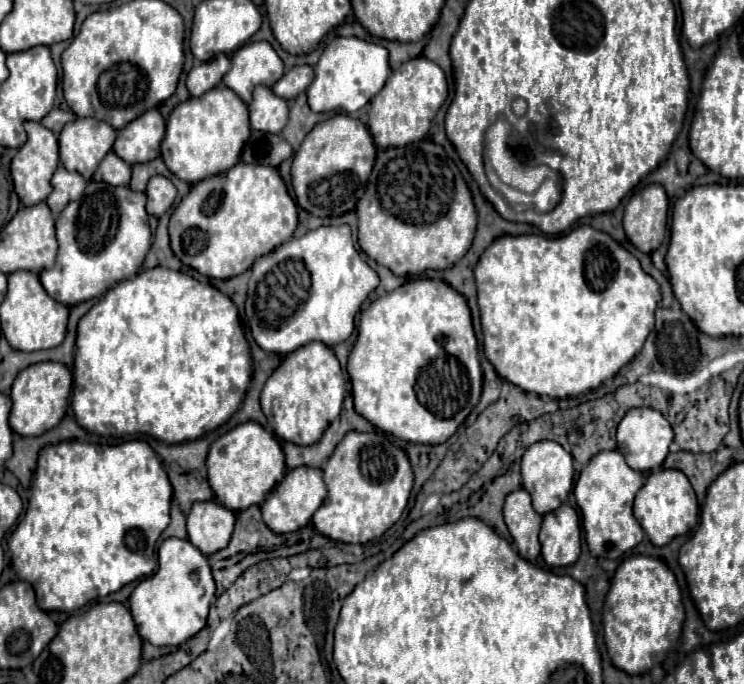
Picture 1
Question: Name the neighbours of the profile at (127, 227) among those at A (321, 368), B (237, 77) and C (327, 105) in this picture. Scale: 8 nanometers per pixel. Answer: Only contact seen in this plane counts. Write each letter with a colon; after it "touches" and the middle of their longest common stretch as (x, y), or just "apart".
A: apart
B: apart
C: apart

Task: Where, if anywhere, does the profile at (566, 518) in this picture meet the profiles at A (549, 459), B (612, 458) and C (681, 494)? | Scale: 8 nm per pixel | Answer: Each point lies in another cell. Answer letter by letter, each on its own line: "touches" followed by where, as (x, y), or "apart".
A: touches (554, 509)
B: touches (580, 520)
C: apart

